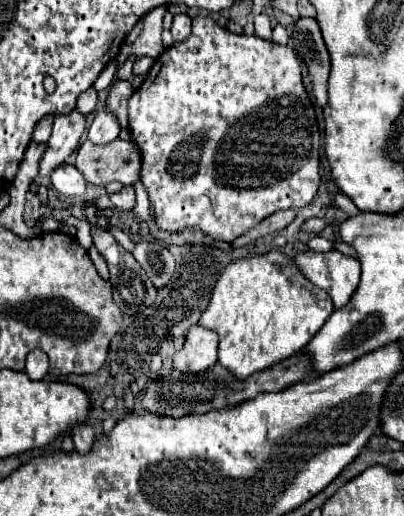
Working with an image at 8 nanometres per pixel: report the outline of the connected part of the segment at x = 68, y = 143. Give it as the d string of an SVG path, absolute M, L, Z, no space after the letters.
M76 109L70 115L58 115L54 119L52 135L48 139L48 149L40 161L40 175L50 177L54 169L66 163L66 159L78 149L80 137L84 133L86 119Z

